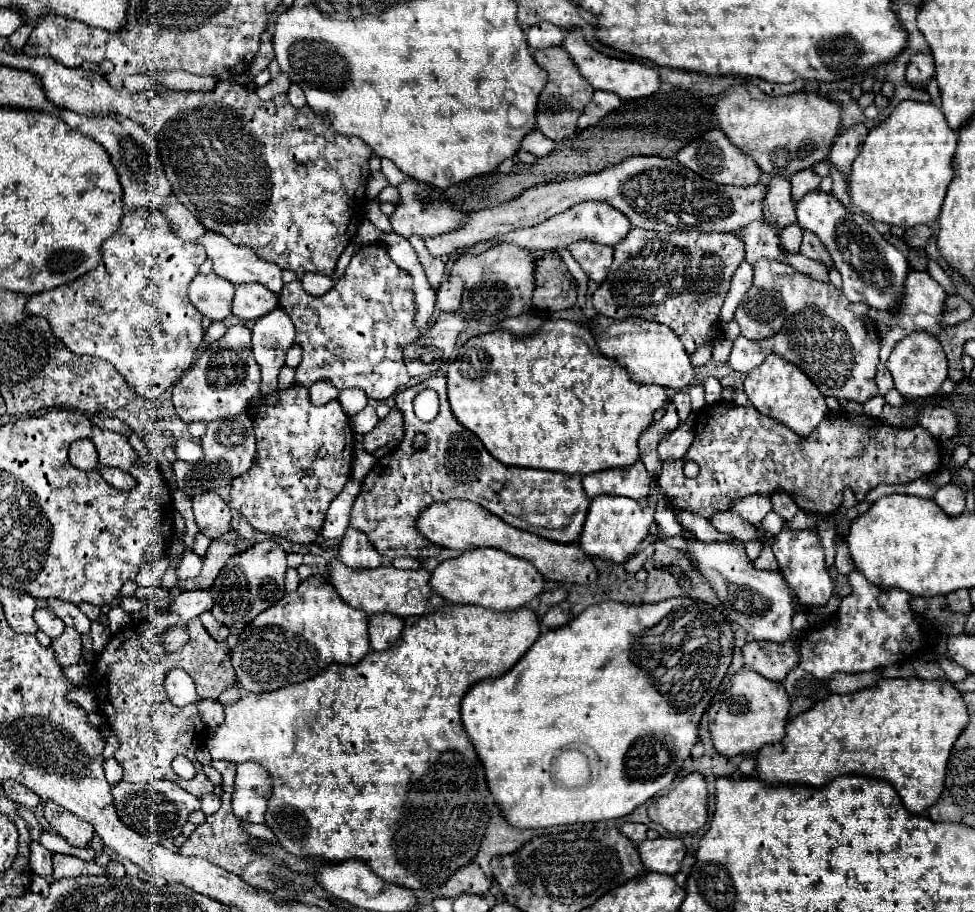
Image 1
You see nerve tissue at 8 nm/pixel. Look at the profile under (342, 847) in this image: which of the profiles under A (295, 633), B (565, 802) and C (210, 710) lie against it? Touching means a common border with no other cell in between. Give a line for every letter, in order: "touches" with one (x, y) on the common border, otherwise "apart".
A: touches (308, 678)
B: touches (465, 729)
C: touches (222, 722)

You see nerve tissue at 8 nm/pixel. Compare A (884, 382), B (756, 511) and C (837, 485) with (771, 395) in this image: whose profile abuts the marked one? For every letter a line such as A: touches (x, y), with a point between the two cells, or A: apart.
A: apart
B: apart
C: touches (784, 424)

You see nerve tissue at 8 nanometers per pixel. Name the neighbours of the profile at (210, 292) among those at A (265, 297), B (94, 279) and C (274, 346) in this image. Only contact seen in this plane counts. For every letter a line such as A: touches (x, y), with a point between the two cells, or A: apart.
A: touches (232, 299)
B: touches (189, 297)
C: apart

